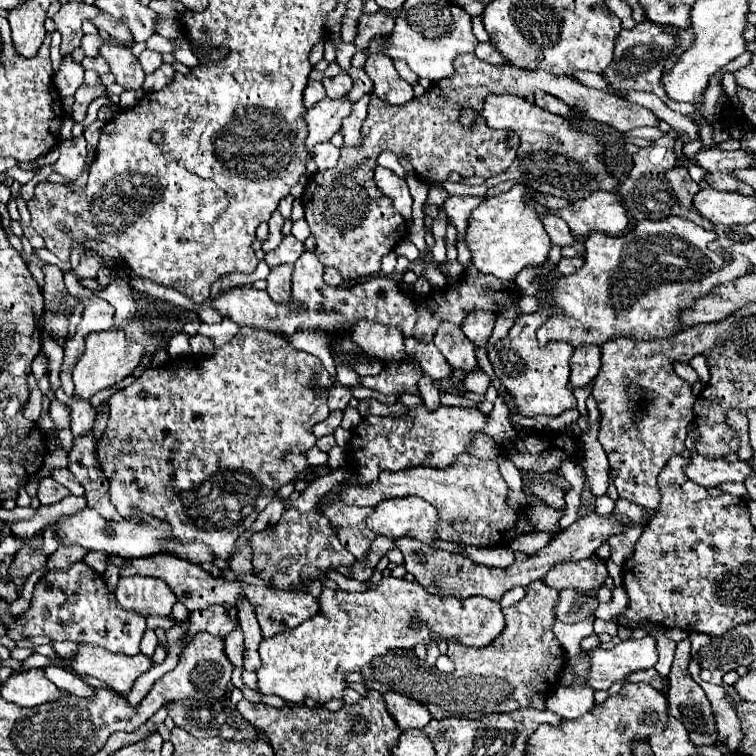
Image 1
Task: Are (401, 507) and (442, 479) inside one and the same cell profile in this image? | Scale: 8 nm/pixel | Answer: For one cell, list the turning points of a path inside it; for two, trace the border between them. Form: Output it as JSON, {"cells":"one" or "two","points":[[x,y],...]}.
{"cells":"two","points":[[374,507],[378,506],[379,502],[390,501],[391,498],[416,496],[430,502],[431,506],[438,510],[438,516]]}

